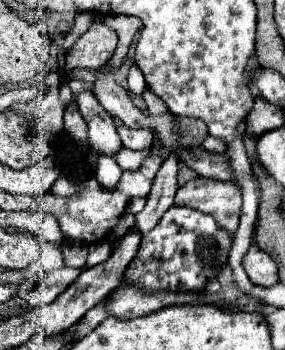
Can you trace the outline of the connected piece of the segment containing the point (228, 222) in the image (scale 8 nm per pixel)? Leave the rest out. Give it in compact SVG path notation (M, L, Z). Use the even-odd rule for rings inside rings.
M197 177L177 189L175 205L185 205L213 215L215 221L231 235L239 227L241 191L235 183Z

